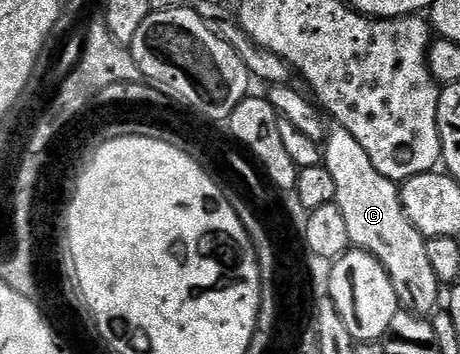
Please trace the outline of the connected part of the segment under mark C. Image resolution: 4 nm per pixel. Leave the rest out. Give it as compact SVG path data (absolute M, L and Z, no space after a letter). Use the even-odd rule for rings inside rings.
M334 123L326 130L326 158L324 164L332 180L336 182L336 199L334 204L340 207L344 214L344 220L348 227L348 239L355 249L363 249L365 253L371 253L379 263L388 271L388 279L392 279L392 287L396 287L398 304L410 313L430 315L439 308L438 289L440 282L436 271L432 271L432 259L428 259L427 238L423 237L418 228L408 219L408 215L402 210L402 194L399 186L392 179L380 175L376 167L372 167L372 159L368 159L368 151L356 143L356 135L351 135L344 126Z

